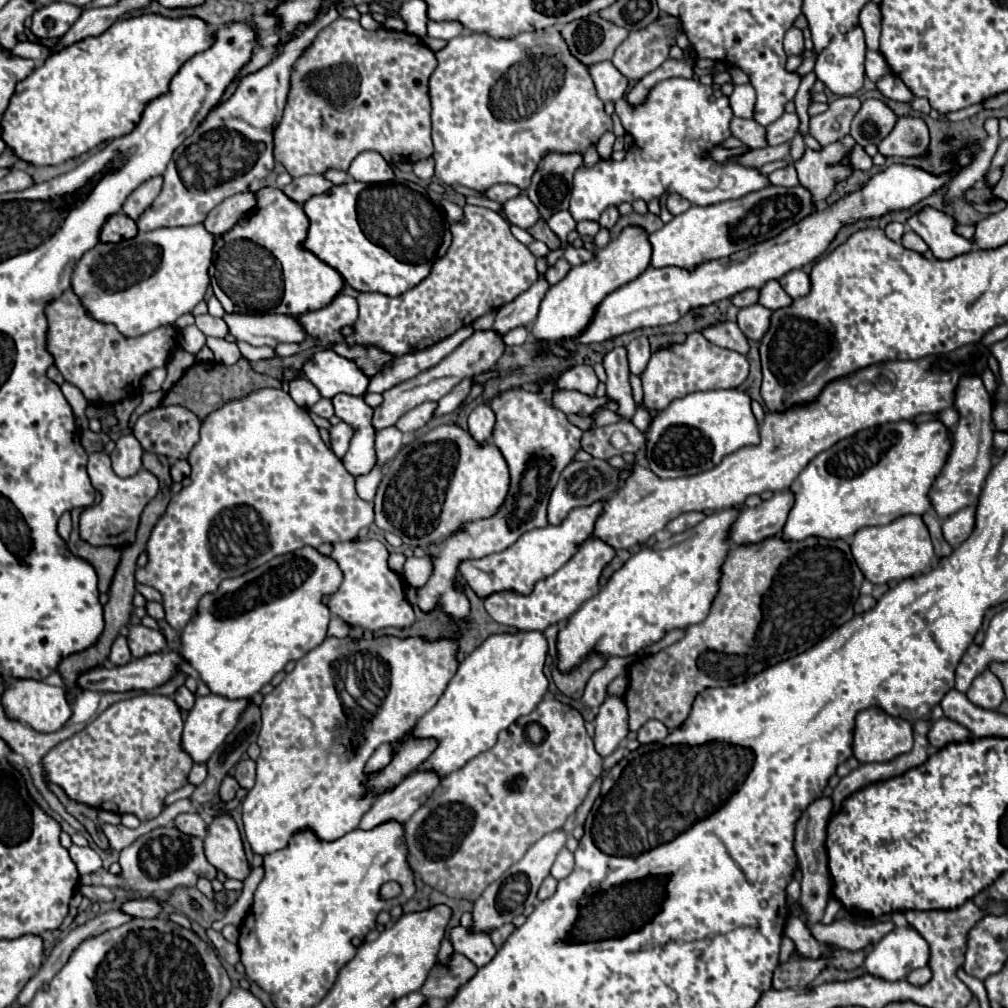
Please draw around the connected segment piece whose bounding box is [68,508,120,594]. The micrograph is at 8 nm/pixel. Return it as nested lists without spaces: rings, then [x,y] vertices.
[[[78,508],[72,510],[74,530],[72,530],[72,536],[68,540],[68,550],[74,556],[78,556],[94,566],[94,570],[98,574],[98,590],[102,594],[106,594],[110,584],[112,584],[118,562],[120,562],[120,550],[118,548],[92,548],[90,544],[84,544],[84,540],[80,540],[80,536],[78,536],[78,514],[80,514]]]

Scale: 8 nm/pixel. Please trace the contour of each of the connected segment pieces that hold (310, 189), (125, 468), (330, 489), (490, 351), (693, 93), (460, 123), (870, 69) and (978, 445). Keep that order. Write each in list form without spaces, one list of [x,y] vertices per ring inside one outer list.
[[[312,174],[312,176],[300,176],[300,178],[294,178],[288,186],[282,188],[282,192],[298,202],[298,204],[304,204],[308,198],[316,196],[316,194],[322,194],[326,192],[328,188],[332,188],[332,184],[322,176],[322,174]]]
[[[126,434],[122,438],[118,438],[114,452],[110,454],[112,458],[112,468],[120,478],[128,478],[134,476],[140,468],[142,468],[142,448],[140,442],[132,436]]]
[[[264,388],[260,392],[252,392],[248,394],[244,400],[234,400],[234,402],[228,402],[224,404],[222,408],[218,408],[216,412],[208,414],[204,420],[202,420],[202,426],[200,426],[200,440],[196,442],[196,446],[192,448],[190,456],[188,456],[188,462],[192,466],[192,474],[190,474],[190,480],[192,484],[182,488],[168,504],[166,508],[166,514],[158,520],[156,528],[152,530],[150,534],[150,540],[148,540],[148,564],[144,568],[138,568],[136,570],[136,582],[140,584],[148,584],[152,588],[156,588],[162,596],[164,596],[164,612],[166,612],[166,622],[174,628],[174,630],[182,630],[188,620],[196,614],[196,606],[198,606],[198,600],[204,596],[204,594],[212,594],[216,592],[218,584],[226,578],[236,578],[236,576],[242,576],[244,572],[250,572],[252,568],[258,568],[262,564],[266,564],[268,560],[272,560],[274,556],[280,556],[280,554],[288,554],[292,550],[298,550],[302,546],[320,546],[324,542],[330,542],[330,544],[336,544],[336,542],[348,542],[352,538],[358,536],[358,532],[366,526],[370,526],[374,522],[374,516],[372,516],[372,504],[364,504],[364,500],[360,500],[356,496],[356,490],[354,490],[354,476],[344,468],[342,460],[336,458],[328,448],[326,444],[322,442],[320,438],[320,432],[318,432],[318,426],[312,422],[310,418],[310,412],[302,406],[298,406],[288,392],[284,390],[274,390],[274,388]]]
[[[476,330],[468,340],[464,340],[450,356],[446,356],[440,364],[436,364],[434,368],[418,374],[416,378],[410,378],[406,382],[400,382],[396,386],[392,386],[390,390],[384,390],[382,392],[382,398],[384,402],[378,406],[378,414],[372,416],[372,426],[376,432],[384,430],[384,428],[390,428],[396,424],[396,420],[406,414],[408,410],[416,408],[418,404],[422,402],[436,402],[440,400],[442,396],[446,396],[456,384],[460,384],[464,378],[474,378],[476,374],[492,368],[498,358],[504,354],[504,338],[500,332],[496,330]]]
[[[670,78],[656,84],[648,98],[638,106],[632,106],[626,98],[618,100],[616,114],[620,116],[624,130],[634,138],[634,144],[622,162],[600,160],[592,168],[576,170],[570,198],[570,214],[574,220],[598,220],[606,206],[618,206],[620,202],[632,202],[634,198],[650,202],[650,198],[660,198],[666,188],[694,206],[710,206],[742,198],[768,186],[768,178],[754,168],[704,160],[706,152],[730,138],[728,124],[732,120],[728,96],[716,100],[710,100],[710,96],[712,88],[694,78]]]
[[[550,26],[544,30],[536,30],[536,32],[524,32],[512,40],[494,40],[490,36],[484,34],[460,34],[452,40],[446,42],[446,46],[442,50],[436,50],[436,60],[438,66],[430,76],[430,102],[432,102],[432,140],[434,140],[434,154],[432,158],[436,160],[436,178],[446,184],[446,186],[466,186],[472,190],[486,190],[492,184],[514,184],[518,186],[522,192],[526,192],[532,174],[536,172],[540,160],[550,154],[550,152],[558,152],[558,154],[584,154],[590,146],[594,146],[598,142],[598,138],[604,132],[612,130],[612,118],[604,112],[604,102],[598,98],[596,88],[592,84],[592,76],[588,72],[588,66],[582,64],[576,56],[572,56],[572,52],[568,50],[568,44],[564,42],[562,34]]]
[[[868,50],[866,52],[866,76],[872,82],[878,82],[886,74],[890,74],[890,68],[888,68],[888,62],[884,60],[884,56],[876,50]]]
[[[968,376],[968,380],[960,380],[960,388],[956,390],[956,404],[954,408],[960,414],[960,422],[954,430],[954,442],[952,442],[952,452],[948,456],[946,466],[942,468],[942,474],[936,478],[932,490],[930,490],[930,500],[934,510],[938,512],[940,518],[948,518],[950,514],[974,506],[980,492],[982,484],[994,464],[992,460],[992,406],[990,406],[990,396],[978,376]]]

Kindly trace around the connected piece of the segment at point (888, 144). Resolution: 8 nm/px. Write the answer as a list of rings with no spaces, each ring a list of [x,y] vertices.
[[[900,116],[894,130],[878,144],[878,152],[900,158],[928,156],[930,130],[920,116]]]

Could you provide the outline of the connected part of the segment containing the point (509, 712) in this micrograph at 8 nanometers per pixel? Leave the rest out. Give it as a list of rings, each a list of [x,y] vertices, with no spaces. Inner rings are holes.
[[[538,630],[492,634],[466,656],[436,706],[426,712],[414,728],[414,736],[438,740],[436,752],[420,770],[434,770],[440,776],[448,776],[470,758],[490,750],[500,730],[506,730],[520,716],[534,712],[548,692],[548,678],[544,674],[546,656],[548,640],[544,632]]]

